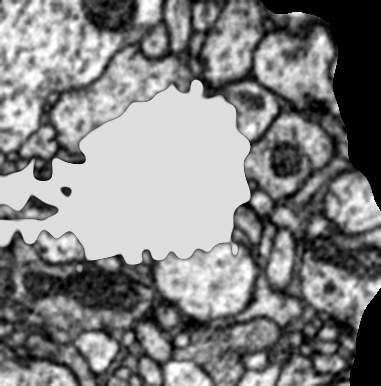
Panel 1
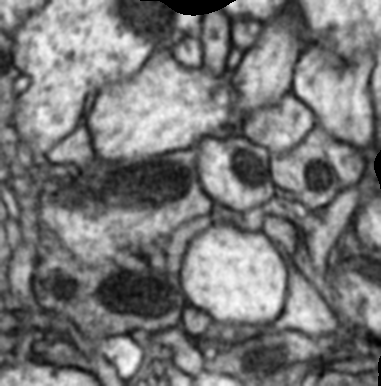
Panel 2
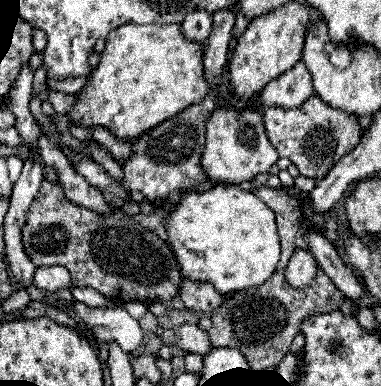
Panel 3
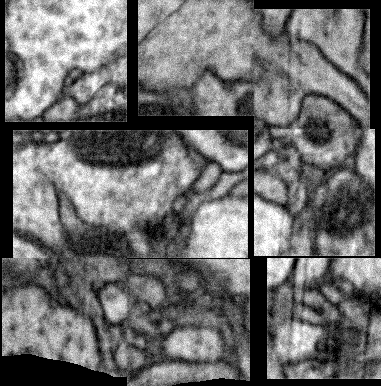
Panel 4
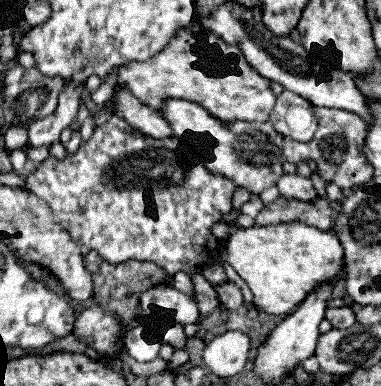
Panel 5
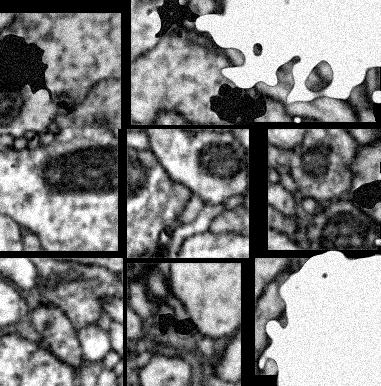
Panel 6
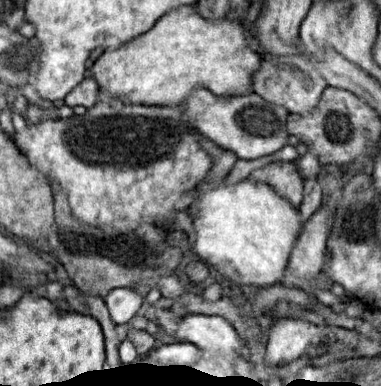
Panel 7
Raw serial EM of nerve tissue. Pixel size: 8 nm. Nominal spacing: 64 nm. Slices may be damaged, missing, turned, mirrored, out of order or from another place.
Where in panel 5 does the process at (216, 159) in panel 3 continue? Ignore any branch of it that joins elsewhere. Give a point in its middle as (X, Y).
(251, 154)

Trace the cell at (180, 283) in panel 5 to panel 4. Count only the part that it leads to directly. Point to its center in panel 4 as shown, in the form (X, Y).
(138, 242)

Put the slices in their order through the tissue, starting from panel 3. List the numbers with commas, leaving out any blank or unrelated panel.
3, 2, 1, 7, 4, 6, 5

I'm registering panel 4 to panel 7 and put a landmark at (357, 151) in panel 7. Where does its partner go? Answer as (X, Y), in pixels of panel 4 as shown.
(338, 149)

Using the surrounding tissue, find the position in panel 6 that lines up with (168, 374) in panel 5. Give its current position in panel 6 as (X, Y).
(113, 378)

